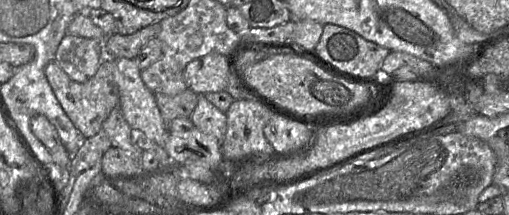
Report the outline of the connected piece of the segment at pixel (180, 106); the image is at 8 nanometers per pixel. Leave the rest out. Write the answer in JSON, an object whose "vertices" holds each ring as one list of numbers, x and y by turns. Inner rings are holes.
{"vertices":[[187,88,185,91,174,95,156,93,155,99,158,105,165,128,169,132,170,123,177,117,191,118,200,95]]}

